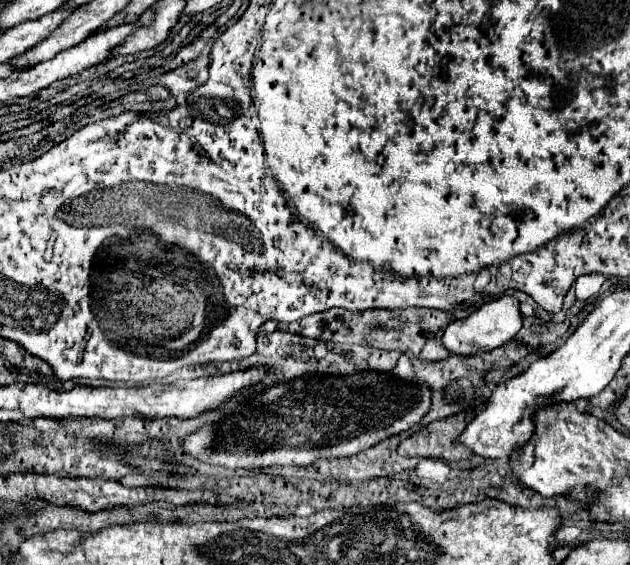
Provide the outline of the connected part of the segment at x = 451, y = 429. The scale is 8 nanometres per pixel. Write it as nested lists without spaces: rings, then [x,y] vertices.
[[[457,412],[449,418],[435,420],[427,426],[423,426],[419,432],[411,434],[409,438],[401,440],[399,454],[401,456],[419,456],[419,458],[443,458],[447,462],[457,462],[469,458],[471,450],[457,444],[455,438],[463,432],[467,426],[467,414]]]

